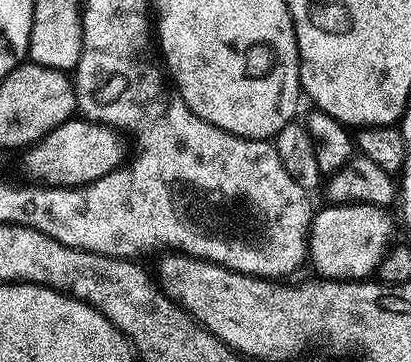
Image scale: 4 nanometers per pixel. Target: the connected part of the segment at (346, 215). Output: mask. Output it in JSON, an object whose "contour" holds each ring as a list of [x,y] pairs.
{"contour":[[[333,204],[324,206],[312,217],[312,227],[308,230],[308,256],[310,264],[317,268],[325,280],[363,281],[379,269],[382,258],[388,252],[392,240],[392,220],[388,217],[388,208],[379,208],[377,204]]]}

